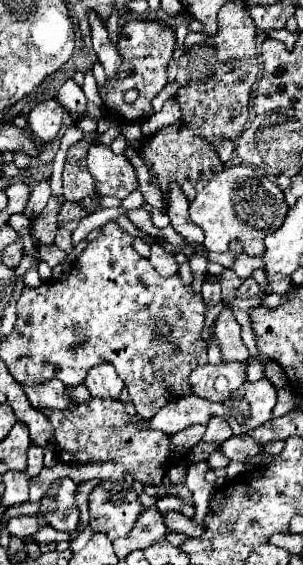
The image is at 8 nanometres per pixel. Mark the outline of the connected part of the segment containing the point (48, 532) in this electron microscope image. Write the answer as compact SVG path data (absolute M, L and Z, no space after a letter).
M49 525L41 527L41 529L31 537L31 541L37 543L37 545L49 545L49 543L59 543L59 541L69 541L69 539L71 539L71 535L59 533L59 531L55 531L53 527L49 527Z

